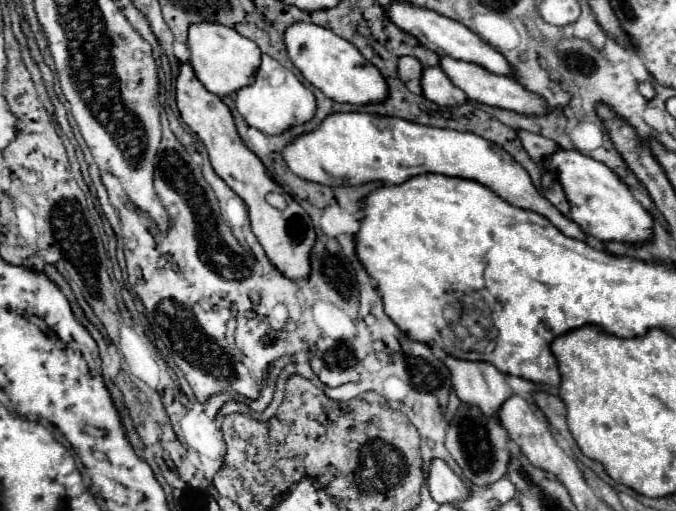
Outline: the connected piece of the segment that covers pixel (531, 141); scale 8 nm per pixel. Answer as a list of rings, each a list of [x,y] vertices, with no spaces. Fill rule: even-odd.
[[[516,130],[516,134],[518,134],[518,138],[520,138],[524,150],[526,150],[538,164],[540,164],[542,156],[552,154],[552,152],[558,148],[556,142],[552,142],[552,140],[544,138],[544,136],[540,136],[540,134],[534,134],[534,132],[528,132],[528,130]]]

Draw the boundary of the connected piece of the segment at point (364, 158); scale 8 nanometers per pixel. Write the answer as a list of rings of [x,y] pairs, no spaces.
[[[334,112],[322,124],[284,146],[286,166],[300,178],[322,186],[360,186],[368,182],[402,184],[420,174],[442,174],[452,178],[476,180],[496,192],[512,206],[542,214],[562,234],[584,240],[586,234],[566,216],[562,216],[530,182],[528,172],[498,144],[490,144],[478,134],[430,128],[402,118]]]

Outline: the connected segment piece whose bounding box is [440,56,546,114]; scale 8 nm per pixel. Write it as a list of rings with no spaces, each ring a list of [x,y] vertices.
[[[440,56],[440,68],[444,70],[444,74],[450,78],[450,82],[454,86],[458,86],[460,90],[466,92],[468,100],[474,100],[474,102],[480,102],[480,104],[488,104],[488,106],[506,108],[506,110],[514,110],[514,112],[522,112],[522,114],[544,114],[546,112],[544,98],[528,92],[524,86],[520,86],[516,80],[512,80],[508,76],[500,76],[500,74],[488,72],[480,64],[454,60],[450,56]]]

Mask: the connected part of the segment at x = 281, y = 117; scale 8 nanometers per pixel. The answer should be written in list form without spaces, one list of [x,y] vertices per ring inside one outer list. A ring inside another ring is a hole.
[[[262,54],[262,62],[260,68],[256,70],[254,84],[234,92],[234,102],[242,118],[264,134],[280,134],[294,124],[308,122],[316,110],[314,94],[288,68],[284,68],[268,54]]]

